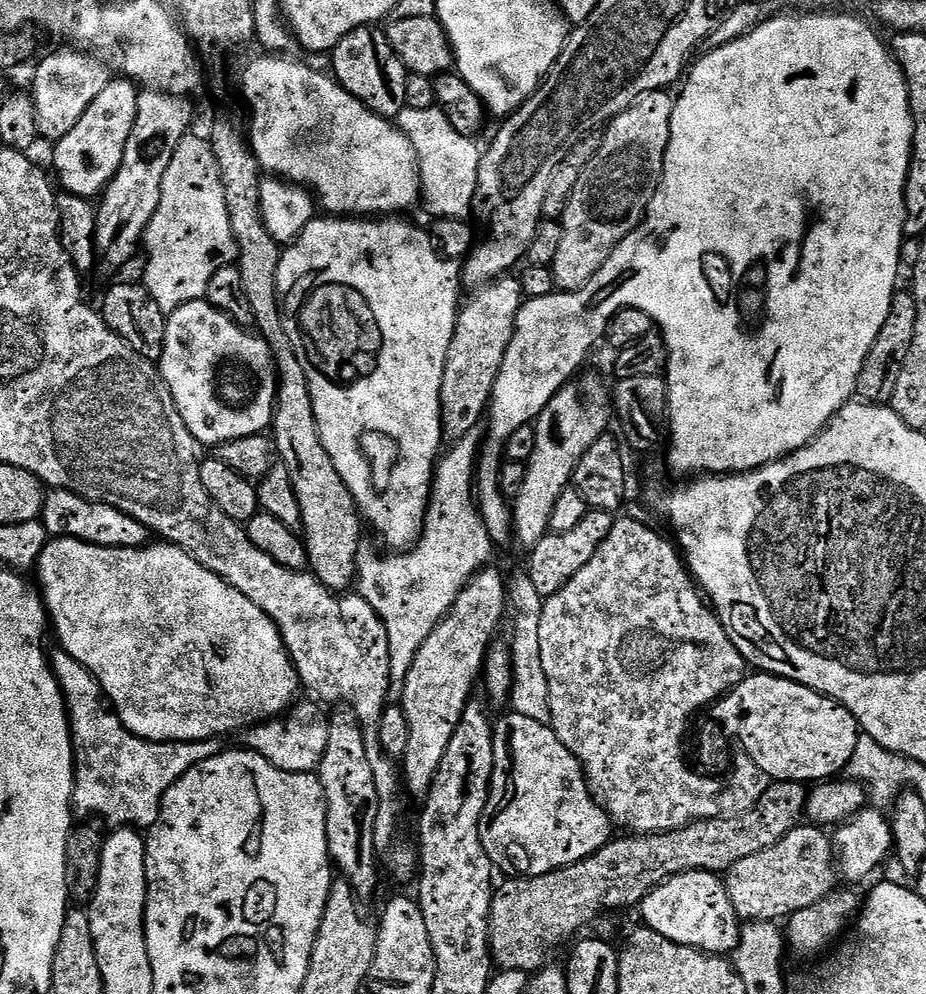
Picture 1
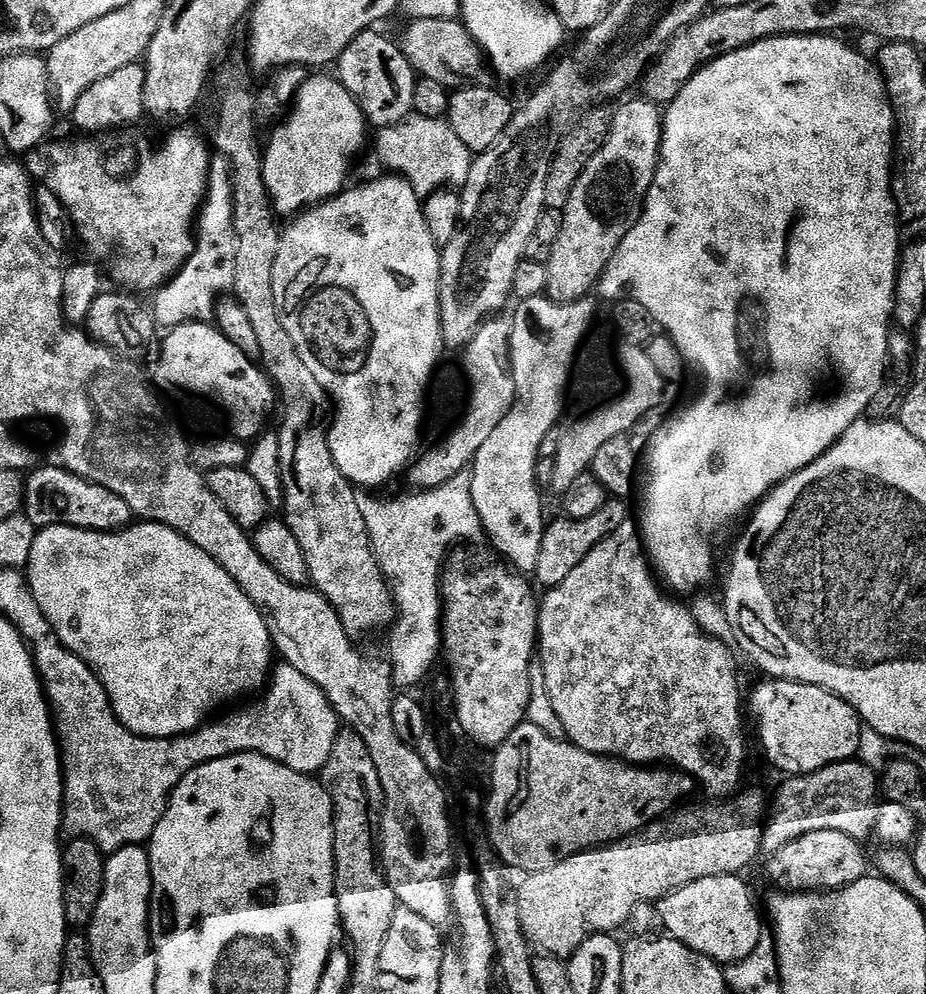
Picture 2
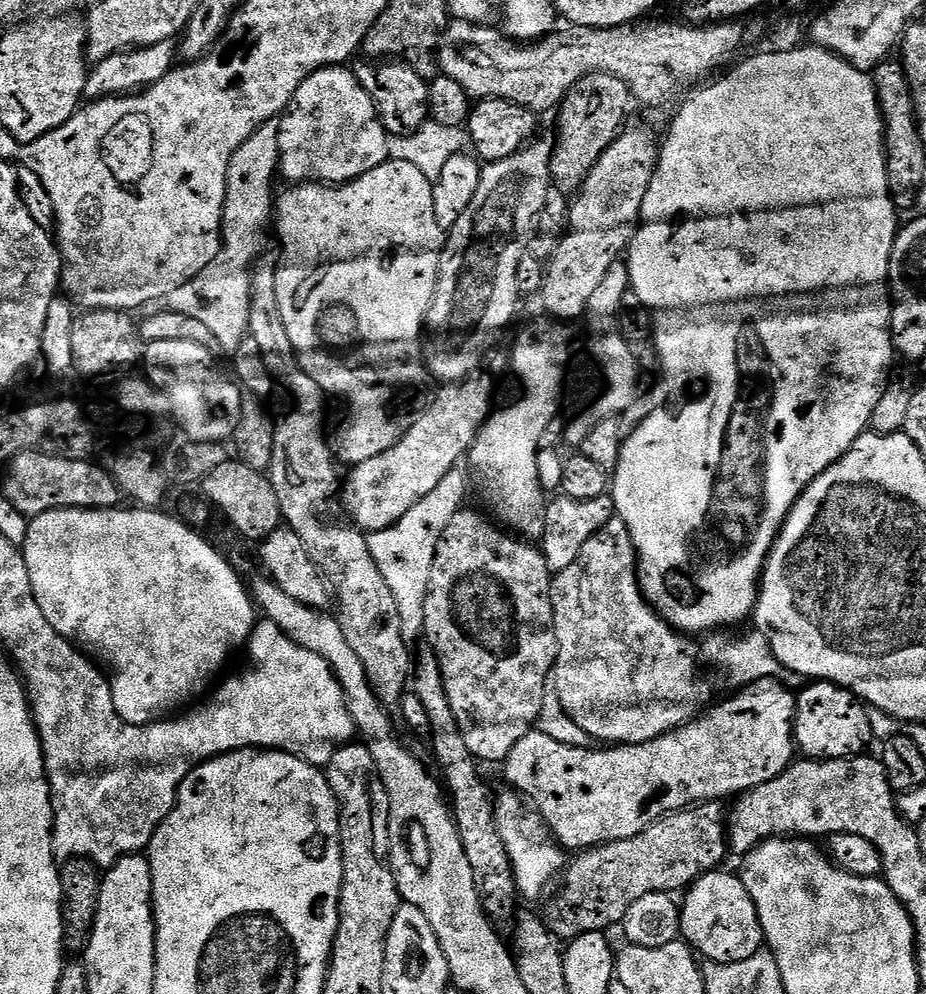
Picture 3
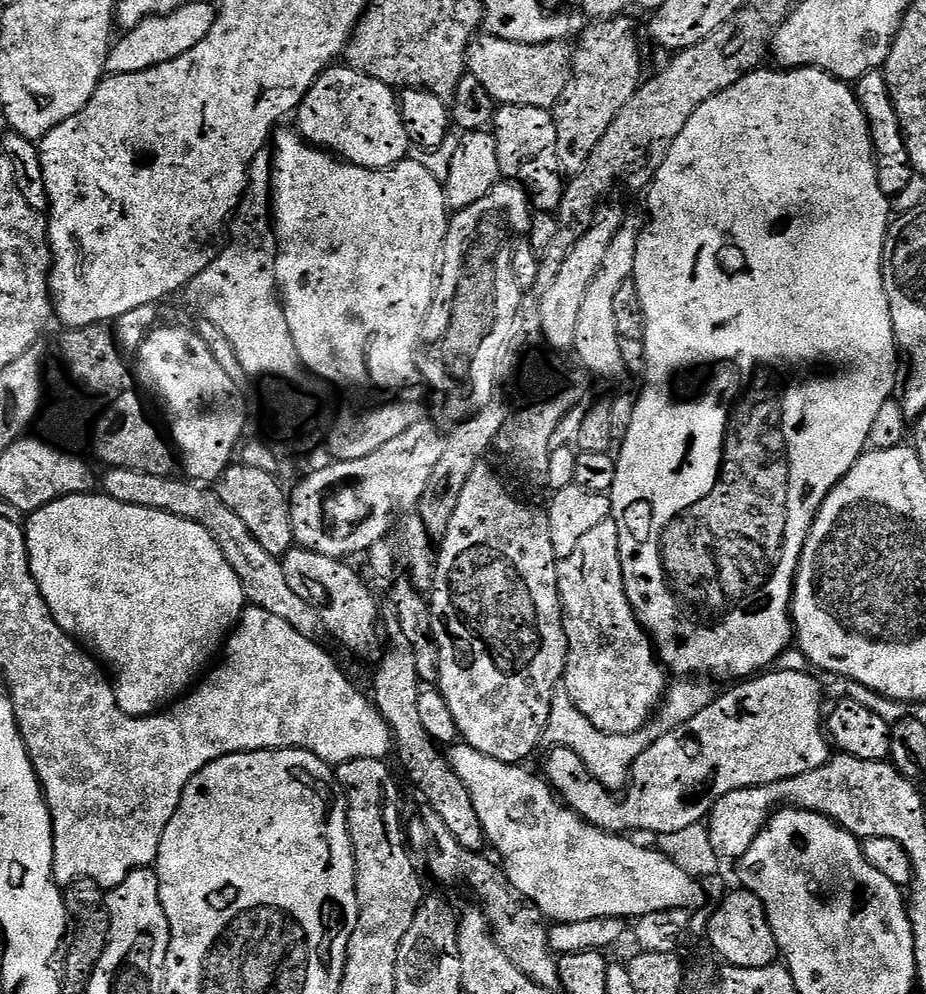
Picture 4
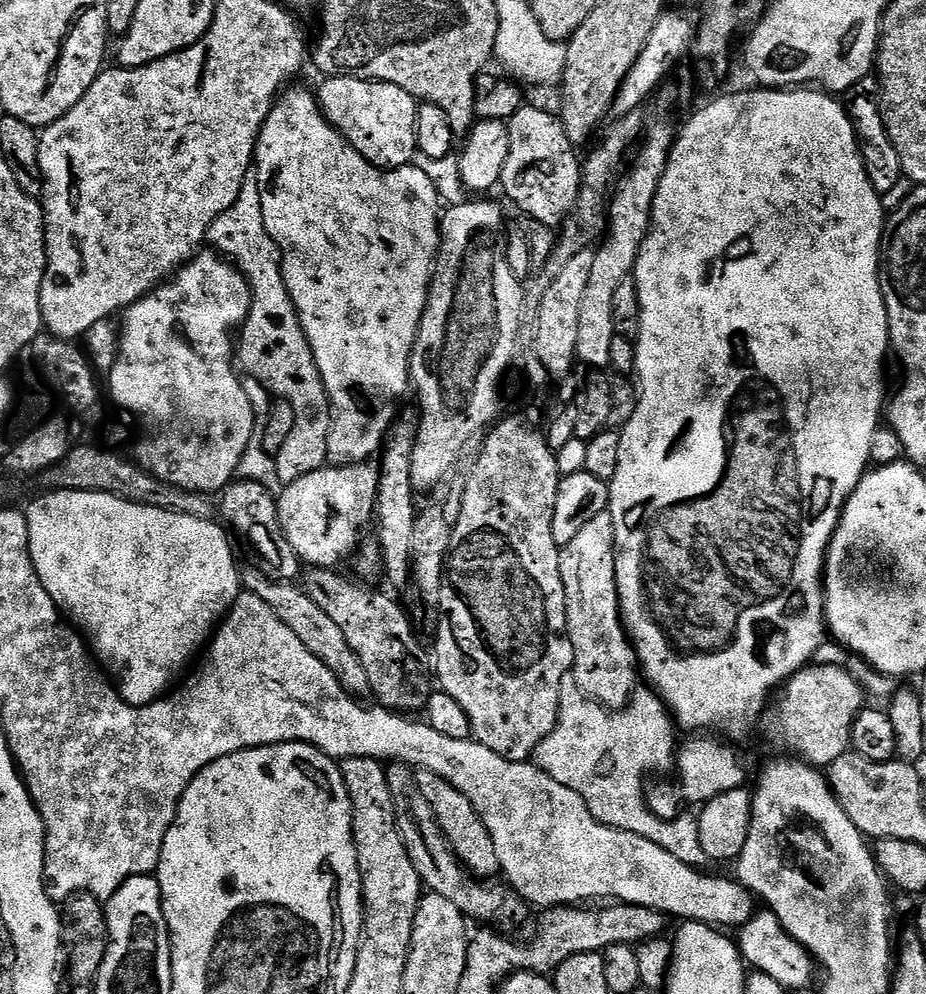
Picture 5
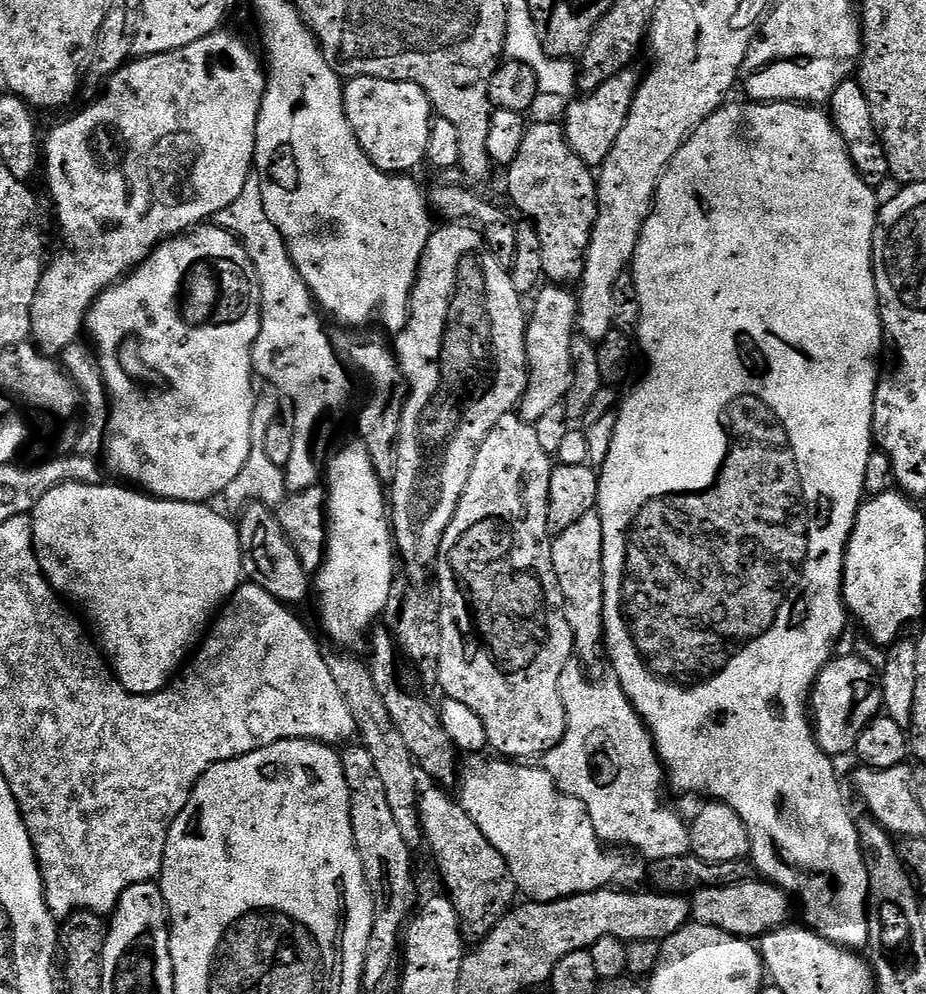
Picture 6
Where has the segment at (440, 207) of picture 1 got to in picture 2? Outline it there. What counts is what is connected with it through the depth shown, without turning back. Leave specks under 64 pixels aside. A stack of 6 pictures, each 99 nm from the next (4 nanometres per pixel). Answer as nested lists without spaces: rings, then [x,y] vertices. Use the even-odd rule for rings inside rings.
[[[415,114],[409,116],[397,127],[381,128],[374,138],[376,156],[379,162],[391,173],[398,173],[409,180],[412,188],[422,198],[445,187],[446,182],[465,179],[471,168],[472,153],[464,145],[462,138],[445,119],[426,118]]]

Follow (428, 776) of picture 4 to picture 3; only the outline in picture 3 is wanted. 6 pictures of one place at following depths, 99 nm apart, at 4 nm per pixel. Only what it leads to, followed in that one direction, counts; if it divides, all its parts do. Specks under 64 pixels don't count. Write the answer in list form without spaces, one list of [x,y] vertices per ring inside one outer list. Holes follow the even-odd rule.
[[[267,258],[261,259],[252,269],[248,331],[250,338],[258,342],[258,350],[262,350],[273,377],[283,387],[285,384],[292,395],[292,409],[275,421],[273,460],[266,471],[274,486],[274,494],[278,494],[283,523],[298,534],[306,554],[310,554],[314,566],[328,581],[334,608],[336,604],[336,621],[342,634],[346,634],[346,642],[350,642],[350,650],[354,650],[362,661],[362,670],[366,670],[374,694],[386,709],[399,709],[400,699],[410,688],[414,656],[408,653],[409,641],[398,614],[398,602],[394,602],[394,594],[390,586],[386,586],[386,578],[382,578],[374,554],[370,554],[367,535],[351,523],[335,524],[324,517],[332,508],[332,499],[336,500],[338,496],[337,457],[333,445],[331,448],[324,437],[326,392],[314,382],[314,378],[310,378],[310,374],[306,374],[296,356],[294,342],[290,342],[290,334],[282,322],[282,310],[278,310],[276,264]]]

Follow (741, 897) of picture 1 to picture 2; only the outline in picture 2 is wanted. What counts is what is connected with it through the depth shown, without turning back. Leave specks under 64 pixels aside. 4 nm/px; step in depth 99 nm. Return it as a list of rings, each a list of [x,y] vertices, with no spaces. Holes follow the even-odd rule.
[[[839,830],[802,834],[802,838],[794,838],[794,842],[767,857],[768,876],[777,884],[777,889],[785,892],[835,892],[869,875],[870,856],[864,853],[864,847],[861,841]]]

